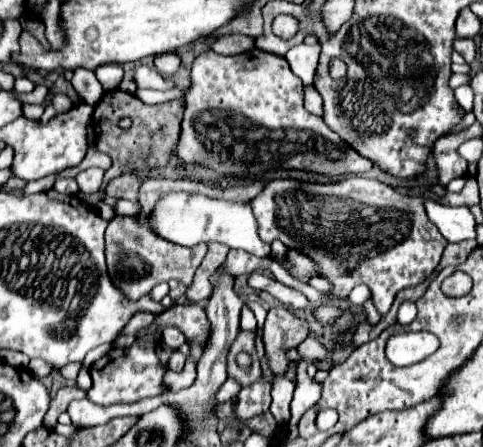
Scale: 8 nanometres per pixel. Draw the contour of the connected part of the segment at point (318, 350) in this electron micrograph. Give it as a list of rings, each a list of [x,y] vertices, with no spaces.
[[[308,336],[300,346],[298,346],[298,354],[306,360],[326,360],[328,350],[326,346],[316,338],[316,336]]]

